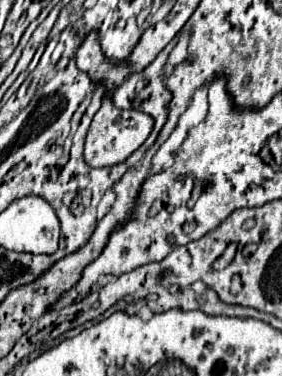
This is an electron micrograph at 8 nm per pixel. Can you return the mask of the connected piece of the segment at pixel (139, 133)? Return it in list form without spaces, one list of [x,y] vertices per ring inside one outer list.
[[[107,99],[107,103],[103,103],[103,107],[97,111],[89,127],[85,151],[83,151],[85,163],[89,167],[111,167],[111,165],[123,163],[131,153],[135,153],[145,143],[145,139],[153,131],[153,125],[155,125],[155,119],[150,115],[133,108],[132,112],[125,113],[113,107],[113,103]]]

